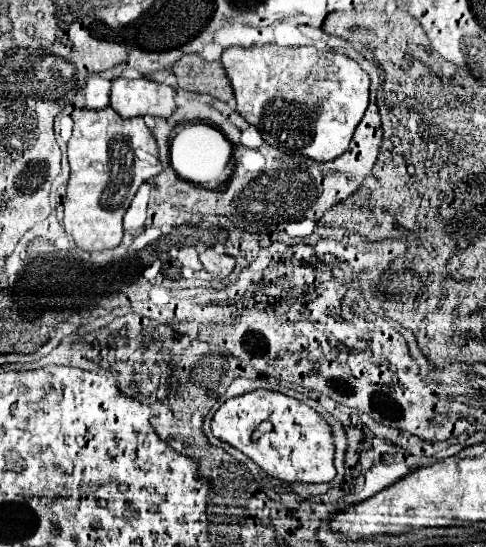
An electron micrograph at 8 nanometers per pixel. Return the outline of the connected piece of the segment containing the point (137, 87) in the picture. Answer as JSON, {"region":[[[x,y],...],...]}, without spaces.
{"region":[[[114,78],[110,106],[122,118],[134,118],[146,114],[168,118],[176,110],[174,88],[148,78],[138,78],[138,80]]]}

